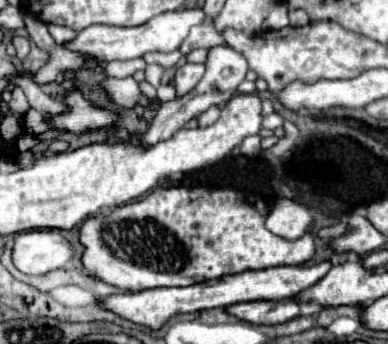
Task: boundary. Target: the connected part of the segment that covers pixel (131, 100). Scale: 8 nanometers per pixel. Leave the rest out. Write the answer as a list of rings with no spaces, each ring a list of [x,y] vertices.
[[[107,77],[103,81],[103,87],[105,91],[109,93],[109,97],[119,105],[119,107],[125,107],[125,109],[133,109],[135,103],[141,103],[141,105],[147,105],[151,103],[151,99],[143,97],[141,91],[139,91],[139,85],[133,77],[125,77],[125,79],[115,79],[115,77]]]

